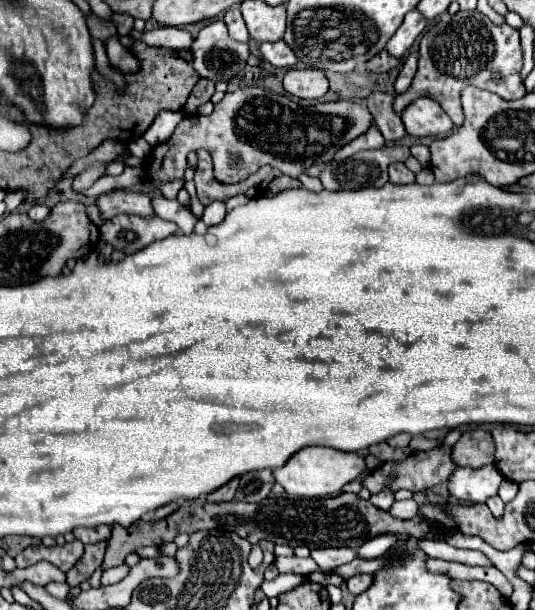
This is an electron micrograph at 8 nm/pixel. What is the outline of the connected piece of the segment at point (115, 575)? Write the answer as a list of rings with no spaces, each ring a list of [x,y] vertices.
[[[126,564],[107,569],[102,573],[101,585],[105,586],[118,583],[128,575],[129,571],[130,567]]]

